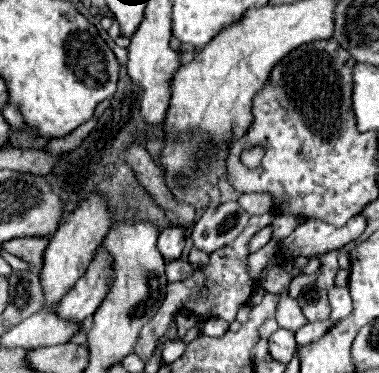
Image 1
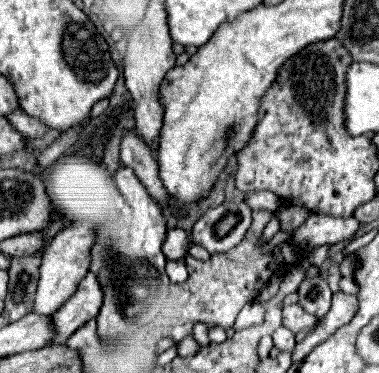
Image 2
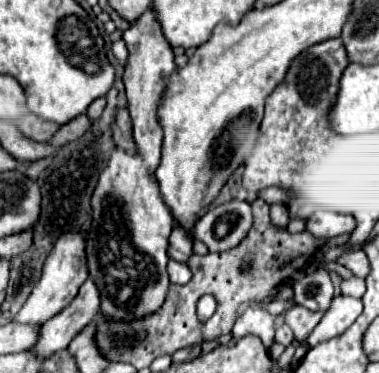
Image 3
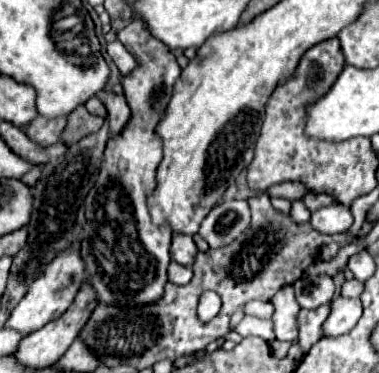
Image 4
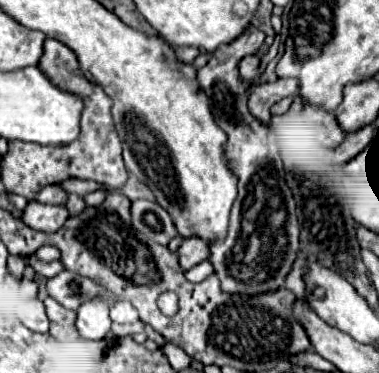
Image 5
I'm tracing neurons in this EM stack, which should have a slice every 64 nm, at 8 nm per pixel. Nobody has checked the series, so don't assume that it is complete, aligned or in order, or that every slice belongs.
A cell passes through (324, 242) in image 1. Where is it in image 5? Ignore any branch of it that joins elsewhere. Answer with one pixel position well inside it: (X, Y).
(40, 217)

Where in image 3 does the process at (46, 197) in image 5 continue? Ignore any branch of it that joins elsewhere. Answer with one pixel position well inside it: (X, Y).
(300, 207)

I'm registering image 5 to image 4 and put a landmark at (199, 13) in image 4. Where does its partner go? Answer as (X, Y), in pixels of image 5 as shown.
(179, 13)

